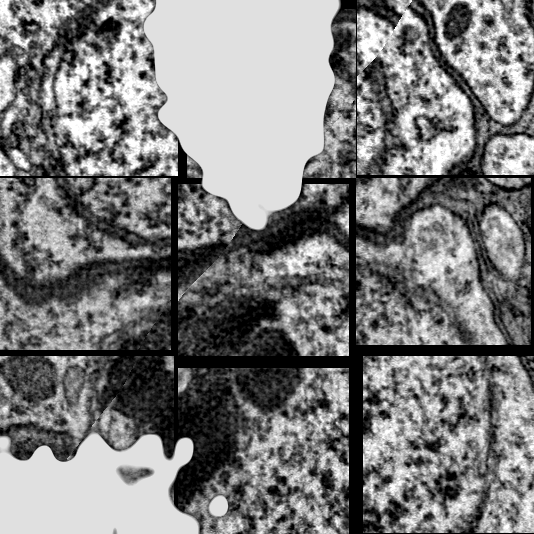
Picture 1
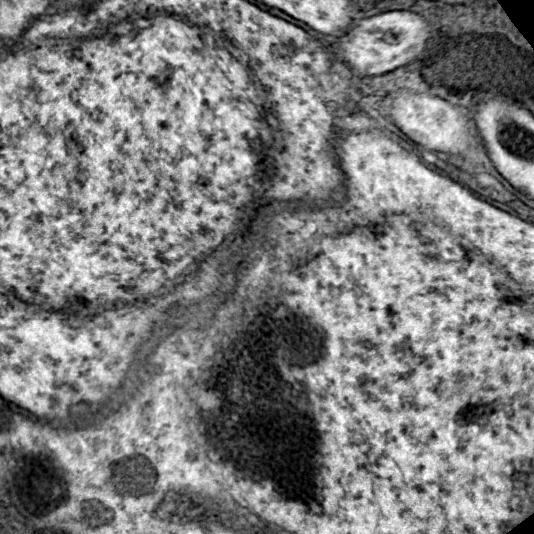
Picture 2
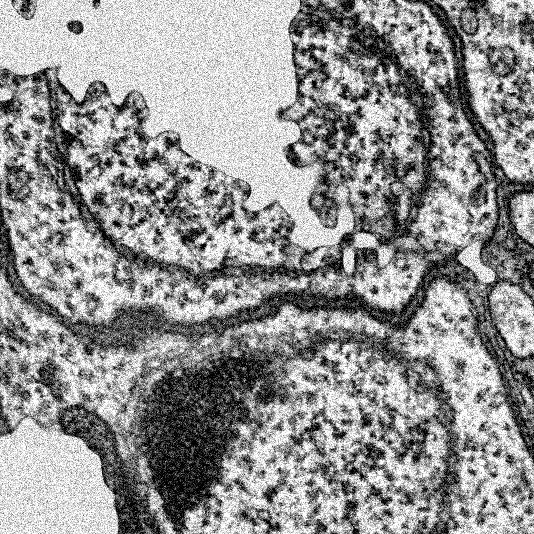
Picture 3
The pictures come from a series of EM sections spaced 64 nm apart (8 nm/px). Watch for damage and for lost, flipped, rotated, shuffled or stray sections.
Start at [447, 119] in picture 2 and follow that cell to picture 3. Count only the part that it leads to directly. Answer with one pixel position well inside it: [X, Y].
[522, 326]

